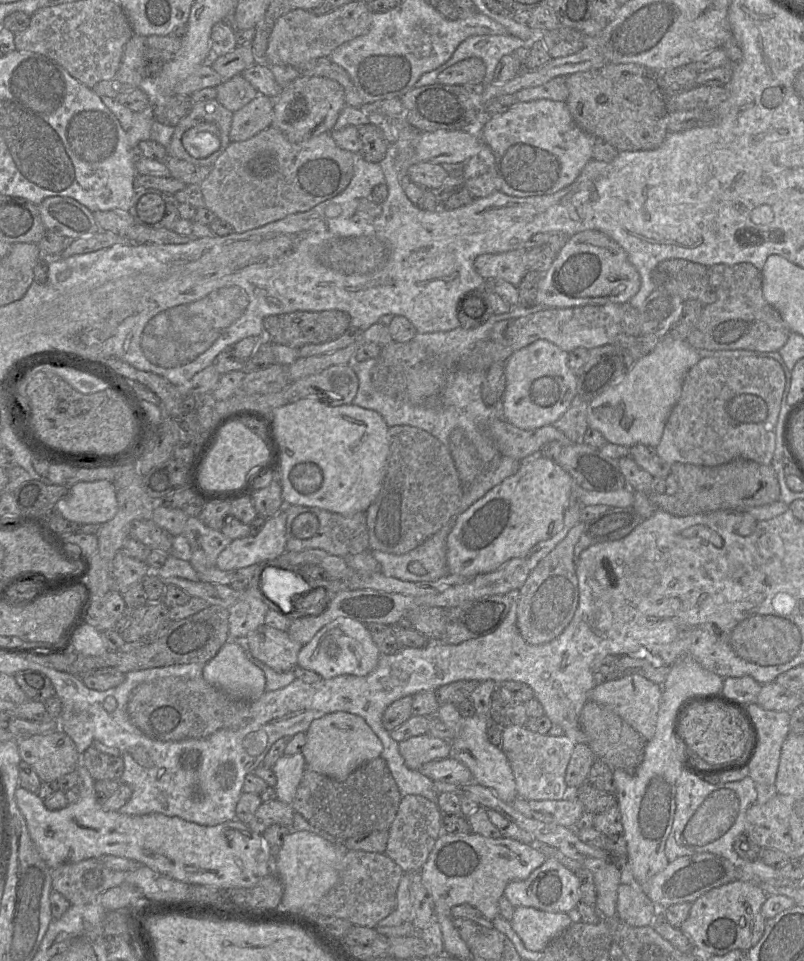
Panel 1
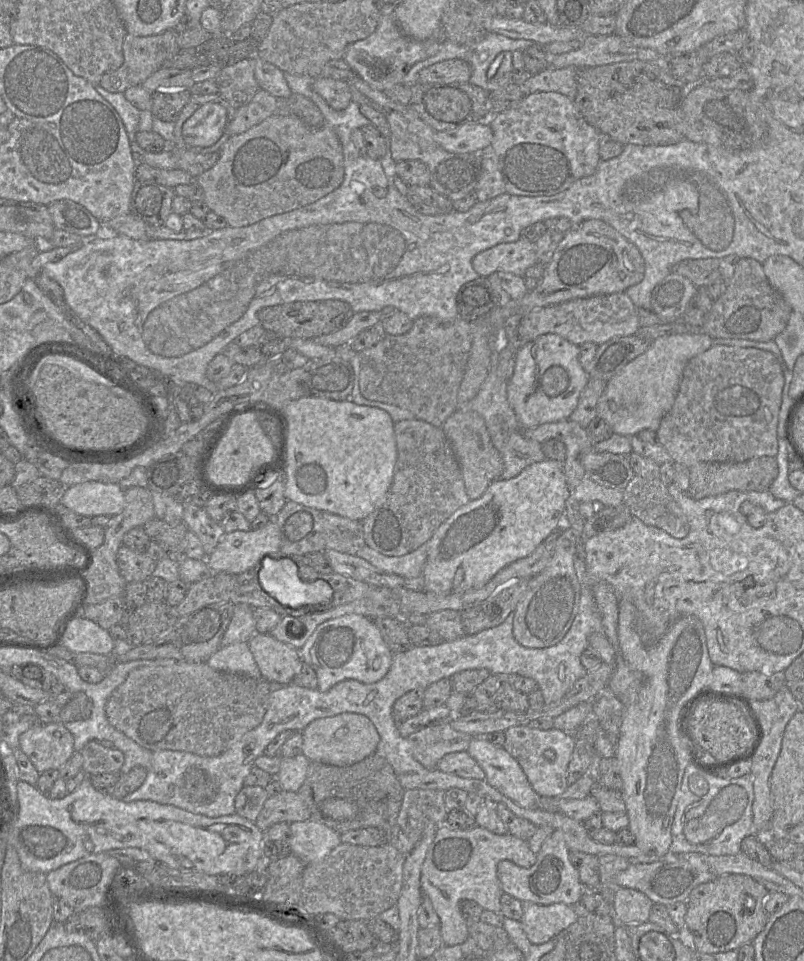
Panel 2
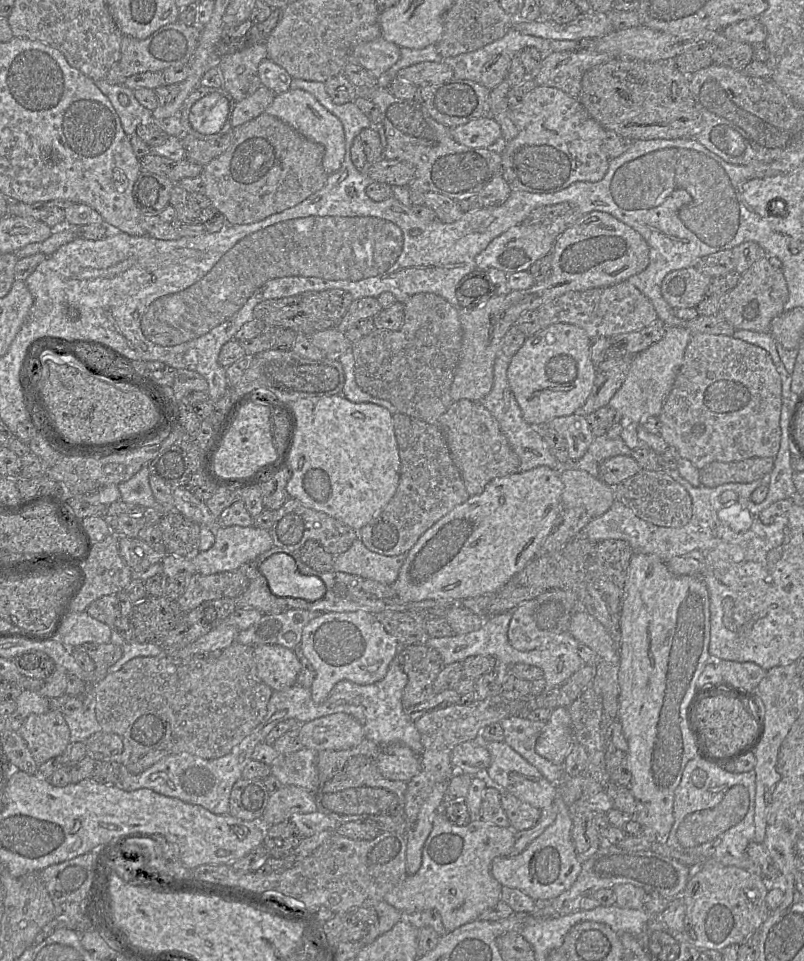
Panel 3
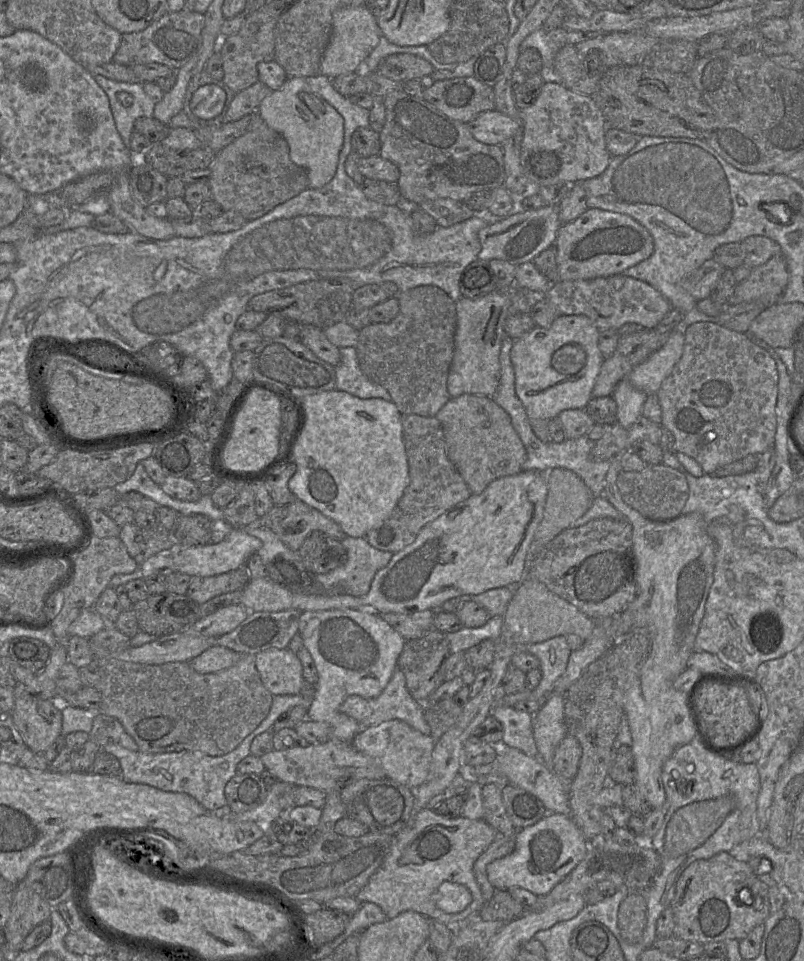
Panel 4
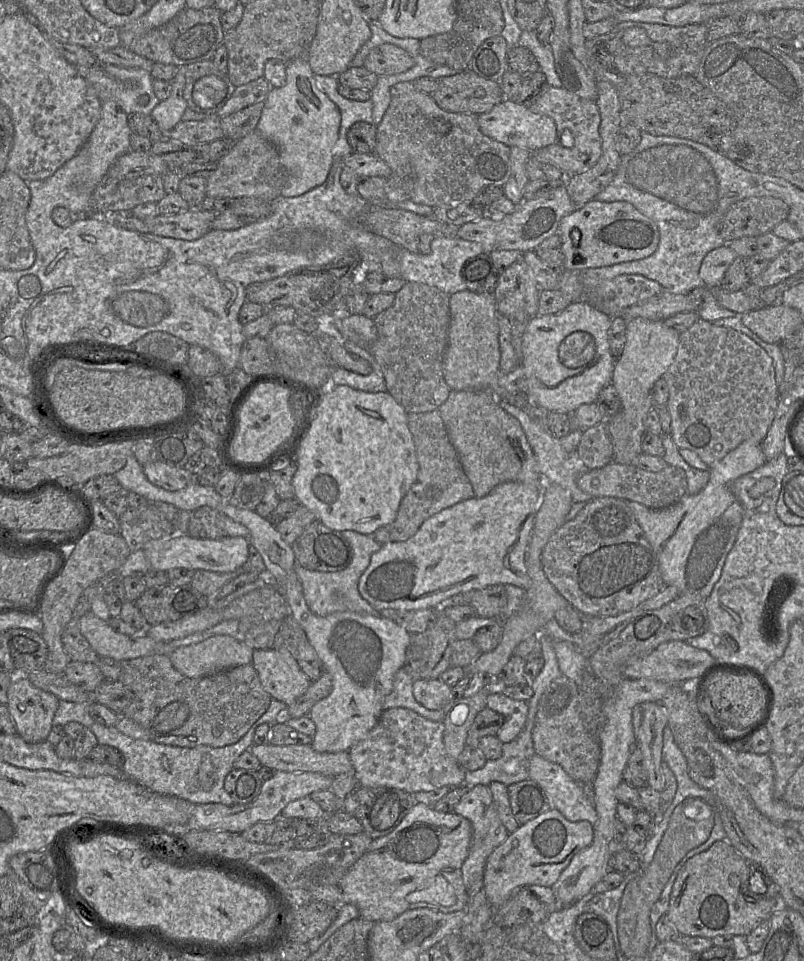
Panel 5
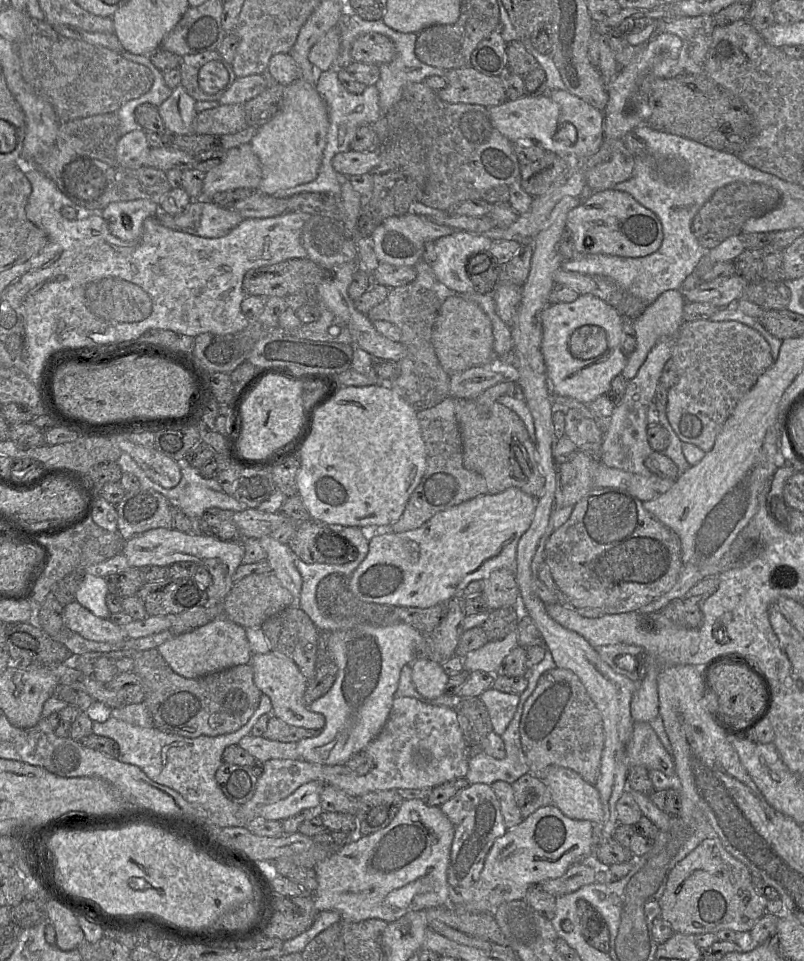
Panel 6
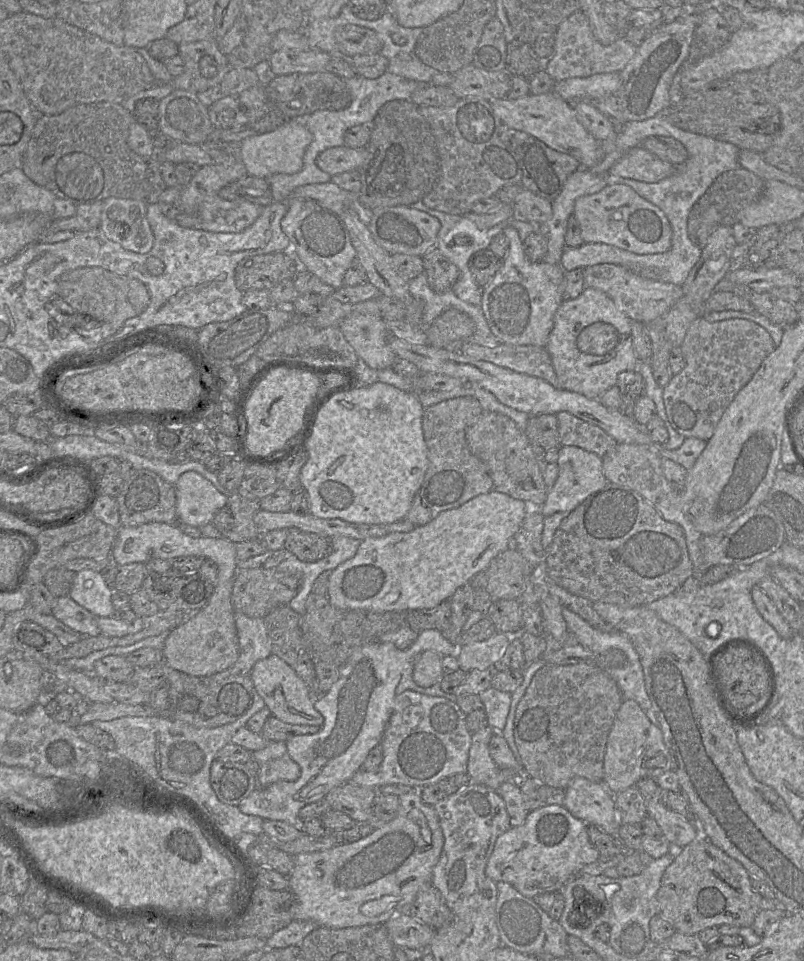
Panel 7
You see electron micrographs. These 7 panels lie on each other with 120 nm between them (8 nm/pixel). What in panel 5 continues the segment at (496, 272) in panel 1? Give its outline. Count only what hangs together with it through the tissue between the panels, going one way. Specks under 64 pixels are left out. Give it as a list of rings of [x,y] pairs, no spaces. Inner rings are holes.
[[[565,182],[558,187],[550,188],[542,198],[523,201],[510,215],[497,218],[484,216],[459,227],[447,226],[437,235],[480,243],[485,253],[495,250],[516,250],[526,253],[534,251],[543,241],[554,234],[558,234],[561,220],[575,209],[575,205],[567,193]]]

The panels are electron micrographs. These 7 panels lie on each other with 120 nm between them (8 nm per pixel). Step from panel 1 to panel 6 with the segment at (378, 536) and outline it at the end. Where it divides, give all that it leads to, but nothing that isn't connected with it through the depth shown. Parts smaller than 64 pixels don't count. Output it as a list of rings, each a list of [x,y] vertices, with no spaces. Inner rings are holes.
[[[448,396],[439,404],[417,411],[417,418],[426,448],[426,470],[419,484],[411,494],[401,517],[390,526],[394,533],[417,529],[436,513],[488,493],[484,477],[465,468],[462,441],[456,418],[457,401]]]

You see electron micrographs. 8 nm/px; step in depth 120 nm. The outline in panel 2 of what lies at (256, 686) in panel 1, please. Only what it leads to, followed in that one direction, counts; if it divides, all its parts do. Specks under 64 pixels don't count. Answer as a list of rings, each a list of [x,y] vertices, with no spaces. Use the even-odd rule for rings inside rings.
[[[234,642],[221,646],[207,661],[218,671],[240,674],[252,678],[262,678],[248,642]]]

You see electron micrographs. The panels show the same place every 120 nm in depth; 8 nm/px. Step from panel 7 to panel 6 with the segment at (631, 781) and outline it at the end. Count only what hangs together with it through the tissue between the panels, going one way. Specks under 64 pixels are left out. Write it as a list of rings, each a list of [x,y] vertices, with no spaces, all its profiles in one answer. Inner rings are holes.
[[[648,722],[634,723],[626,755],[629,766],[642,765],[648,770],[659,770],[668,777],[675,776],[672,755]]]

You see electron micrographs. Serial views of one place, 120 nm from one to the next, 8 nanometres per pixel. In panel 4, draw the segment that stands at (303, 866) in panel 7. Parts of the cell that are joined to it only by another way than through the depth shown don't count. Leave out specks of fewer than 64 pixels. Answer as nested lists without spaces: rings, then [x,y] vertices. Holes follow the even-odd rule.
[[[425,808],[394,836],[389,854],[366,886],[357,894],[356,899],[360,903],[371,902],[378,905],[388,919],[393,919],[405,911],[414,911],[456,929],[478,916],[485,903],[475,879],[473,866],[498,834],[484,819],[471,820],[462,816],[450,819]]]

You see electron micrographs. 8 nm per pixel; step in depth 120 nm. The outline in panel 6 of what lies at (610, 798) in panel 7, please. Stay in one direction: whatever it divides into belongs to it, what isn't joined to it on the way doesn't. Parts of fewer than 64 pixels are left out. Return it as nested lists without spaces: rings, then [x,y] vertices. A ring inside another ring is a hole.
[[[549,766],[539,778],[548,787],[552,804],[568,818],[588,820],[593,824],[602,821],[604,811],[597,788],[577,772],[561,766]]]

